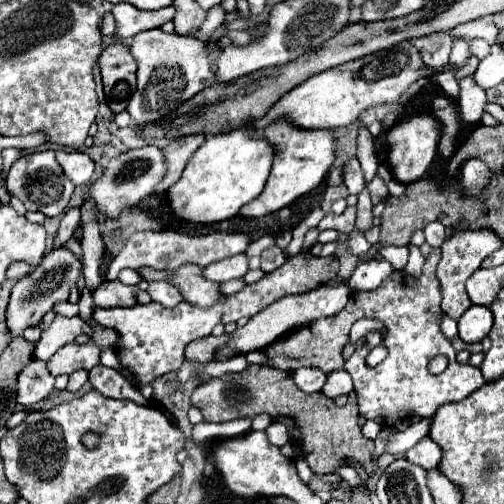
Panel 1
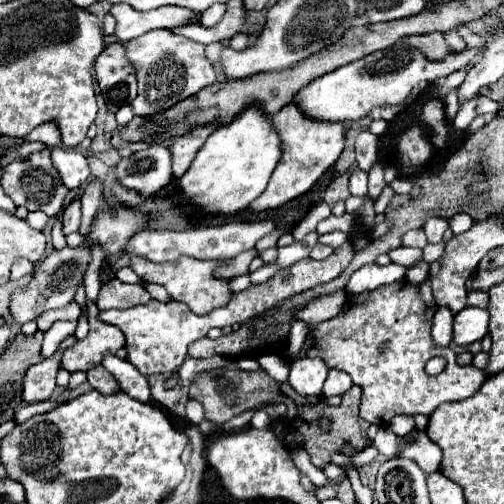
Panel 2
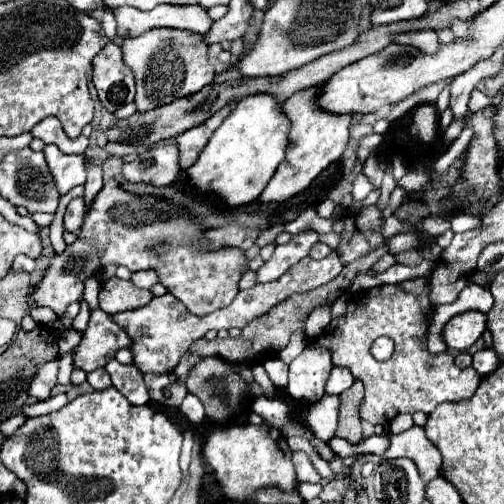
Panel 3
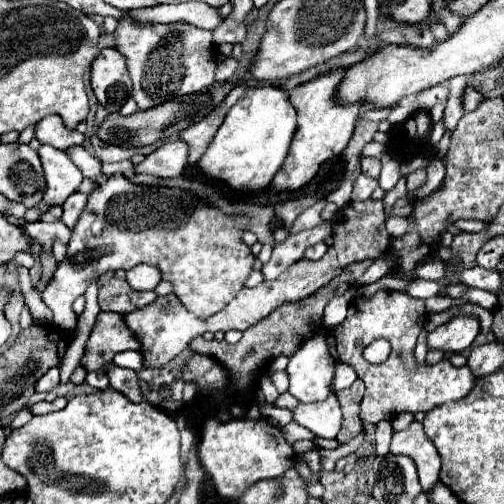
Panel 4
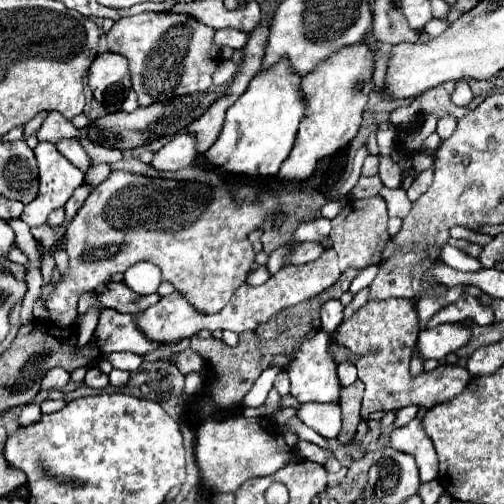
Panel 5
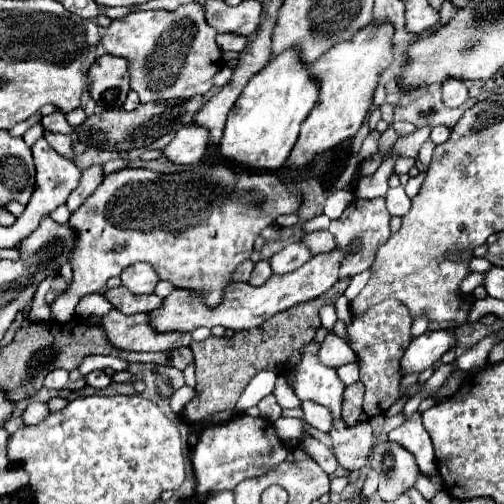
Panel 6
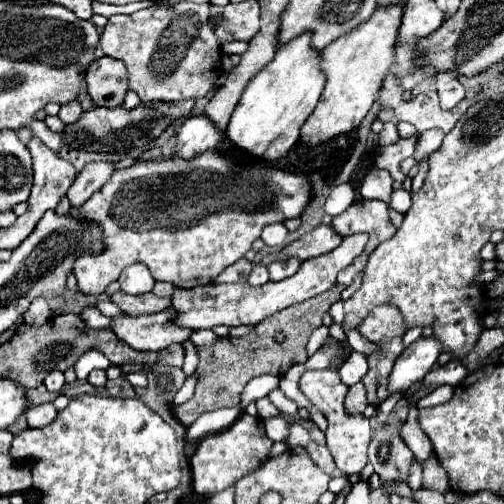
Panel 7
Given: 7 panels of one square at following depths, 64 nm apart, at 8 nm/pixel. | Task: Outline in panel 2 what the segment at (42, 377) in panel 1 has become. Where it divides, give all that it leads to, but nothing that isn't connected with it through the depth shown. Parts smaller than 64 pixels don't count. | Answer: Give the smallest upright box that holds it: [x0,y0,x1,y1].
[24,335,77,402]

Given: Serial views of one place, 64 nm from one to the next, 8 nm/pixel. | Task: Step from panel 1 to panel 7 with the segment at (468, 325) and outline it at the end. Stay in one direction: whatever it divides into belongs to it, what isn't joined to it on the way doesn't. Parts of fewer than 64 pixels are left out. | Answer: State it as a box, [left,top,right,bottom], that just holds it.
[388,336,440,394]

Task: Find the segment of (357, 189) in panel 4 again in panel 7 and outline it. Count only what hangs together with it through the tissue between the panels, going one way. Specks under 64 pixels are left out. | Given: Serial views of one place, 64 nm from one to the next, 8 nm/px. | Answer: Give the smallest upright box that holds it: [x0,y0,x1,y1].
[360,168,392,202]

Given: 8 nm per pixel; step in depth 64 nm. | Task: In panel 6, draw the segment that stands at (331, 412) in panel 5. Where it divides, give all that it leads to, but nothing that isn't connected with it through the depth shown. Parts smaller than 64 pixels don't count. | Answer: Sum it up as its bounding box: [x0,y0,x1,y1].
[300,400,332,432]

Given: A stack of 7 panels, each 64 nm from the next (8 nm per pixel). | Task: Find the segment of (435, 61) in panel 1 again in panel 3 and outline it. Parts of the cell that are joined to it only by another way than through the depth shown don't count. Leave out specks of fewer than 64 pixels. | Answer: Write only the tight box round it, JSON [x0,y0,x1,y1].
[392,30,440,52]

